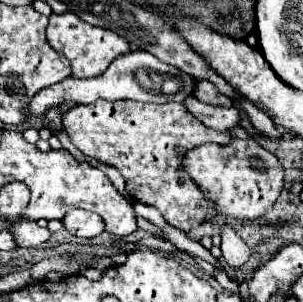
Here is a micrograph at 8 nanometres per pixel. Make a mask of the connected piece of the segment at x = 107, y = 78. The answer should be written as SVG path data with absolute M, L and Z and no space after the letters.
M129 51L121 57L117 57L103 75L91 77L91 79L77 79L67 77L65 81L59 81L51 87L41 89L27 105L27 119L45 115L49 109L59 107L63 103L77 103L87 105L99 99L115 101L115 99L131 99L131 101L147 101L147 103L169 103L169 101L185 101L185 97L193 95L195 79L187 73L179 73L179 69L161 63L155 55L143 53L143 51Z

